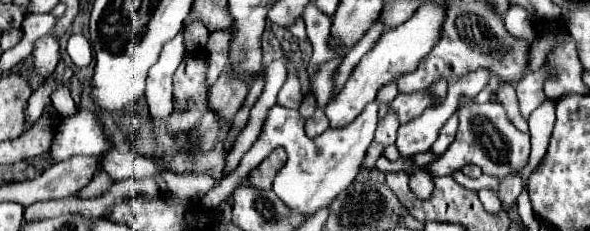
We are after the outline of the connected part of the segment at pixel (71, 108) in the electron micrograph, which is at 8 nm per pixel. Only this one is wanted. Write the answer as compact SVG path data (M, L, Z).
M62 82L58 83L58 88L53 93L51 100L52 105L62 117L70 117L76 112L76 106L74 106L74 100L70 96L70 90Z

